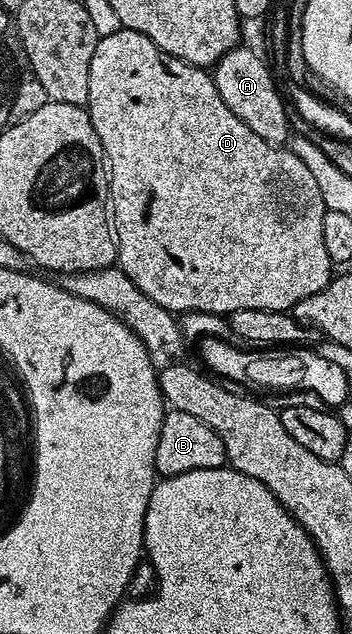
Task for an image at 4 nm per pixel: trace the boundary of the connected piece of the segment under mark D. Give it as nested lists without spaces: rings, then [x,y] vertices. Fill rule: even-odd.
[[[124,27],[116,29],[111,35],[98,40],[95,47],[95,55],[91,55],[91,79],[89,80],[89,103],[87,108],[91,123],[95,127],[95,135],[99,135],[99,143],[105,152],[105,163],[109,171],[111,224],[117,239],[116,264],[133,280],[135,287],[139,287],[139,291],[143,291],[143,295],[147,295],[147,299],[155,299],[155,303],[159,303],[159,307],[163,307],[167,312],[174,315],[182,315],[189,312],[209,312],[228,315],[240,309],[258,309],[259,311],[279,311],[283,313],[292,311],[295,303],[307,299],[307,295],[315,295],[315,291],[323,291],[329,286],[331,274],[334,272],[335,266],[329,260],[327,247],[323,247],[323,215],[326,208],[323,203],[323,195],[319,195],[319,183],[315,183],[307,163],[303,163],[303,159],[299,159],[299,155],[295,155],[292,148],[272,145],[267,143],[267,139],[259,139],[259,135],[255,135],[255,131],[251,131],[251,127],[247,127],[247,123],[243,123],[243,119],[239,119],[239,115],[235,115],[235,111],[231,111],[231,107],[227,107],[227,103],[223,103],[212,76],[202,66],[189,65],[185,61],[180,61],[178,57],[172,57],[155,43],[151,43],[151,39],[147,39],[147,35],[143,35],[139,31]]]

